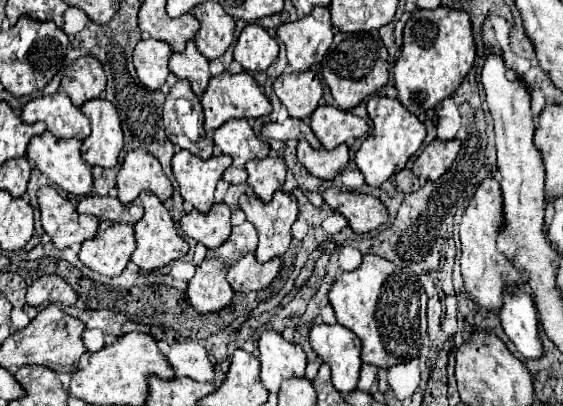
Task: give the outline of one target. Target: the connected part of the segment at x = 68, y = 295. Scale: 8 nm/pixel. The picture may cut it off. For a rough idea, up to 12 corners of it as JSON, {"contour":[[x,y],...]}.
{"contour":[[60,276],[38,278],[26,294],[30,306],[72,306],[78,296]]}

